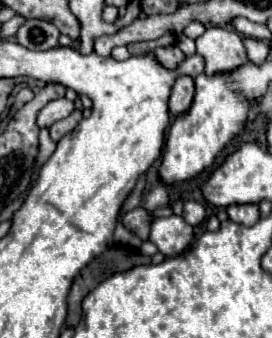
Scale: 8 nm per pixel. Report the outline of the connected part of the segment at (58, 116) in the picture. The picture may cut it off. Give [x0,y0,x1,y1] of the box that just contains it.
[38,97,74,128]

